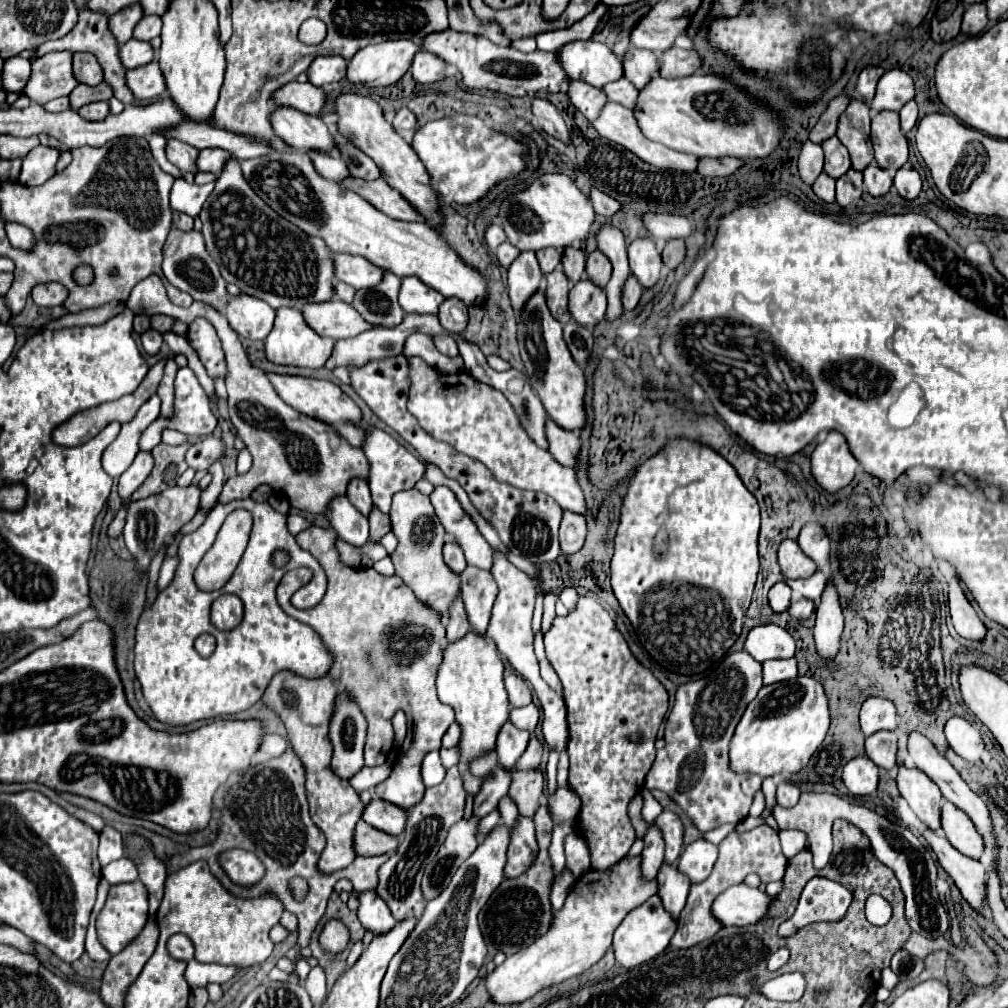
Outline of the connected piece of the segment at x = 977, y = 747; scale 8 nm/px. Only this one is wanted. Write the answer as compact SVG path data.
M951 717L945 723L945 737L951 749L965 761L975 763L981 759L981 753L985 751L985 743L979 731L975 731L975 727L963 717Z

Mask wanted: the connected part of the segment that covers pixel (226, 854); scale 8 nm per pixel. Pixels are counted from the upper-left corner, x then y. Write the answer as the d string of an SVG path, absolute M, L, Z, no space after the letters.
M245 849L223 851L219 855L219 865L225 869L227 877L241 887L253 887L265 875L265 867L257 859L257 855L245 851Z

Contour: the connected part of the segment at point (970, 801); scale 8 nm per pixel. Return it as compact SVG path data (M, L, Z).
M911 733L911 735L907 737L907 749L909 749L909 755L913 757L913 761L917 763L917 767L919 767L923 773L927 773L931 781L937 783L937 787L941 789L943 797L949 799L949 801L951 801L953 805L957 805L959 809L963 809L967 815L971 815L971 821L975 823L977 831L979 831L979 833L983 835L983 839L985 839L985 853L993 853L993 851L995 851L995 845L993 845L993 833L991 833L991 817L989 817L989 811L987 811L987 805L983 803L983 799L969 789L969 785L967 785L967 783L961 779L961 775L953 769L953 765L951 765L945 757L941 757L939 751L935 749L935 745L931 745L931 741L929 741L927 737L923 737L921 733Z

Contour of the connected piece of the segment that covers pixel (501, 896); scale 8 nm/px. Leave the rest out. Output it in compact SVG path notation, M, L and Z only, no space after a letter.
M543 793L543 799L539 799L541 807L535 813L535 829L537 829L537 841L539 841L539 855L535 857L535 863L529 867L527 873L523 873L519 879L505 879L487 905L479 913L479 925L483 931L483 937L493 943L497 951L503 951L505 955L517 953L521 947L535 941L535 937L541 937L549 925L551 925L551 885L553 885L553 867L549 859L549 845L551 845L551 829L553 819L547 805L549 795Z

